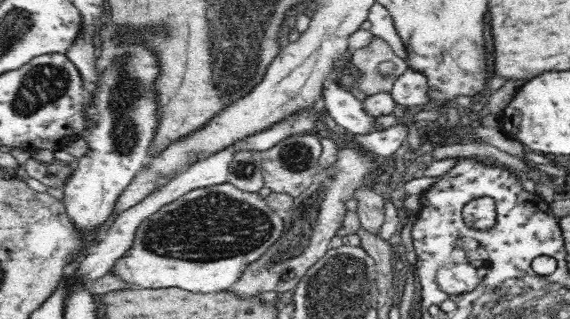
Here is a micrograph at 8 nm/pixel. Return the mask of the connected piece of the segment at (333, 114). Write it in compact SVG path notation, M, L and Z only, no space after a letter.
M334 79L326 82L321 100L326 105L329 117L348 133L357 135L373 133L375 118L365 114L362 101L354 97L350 91L341 88Z

